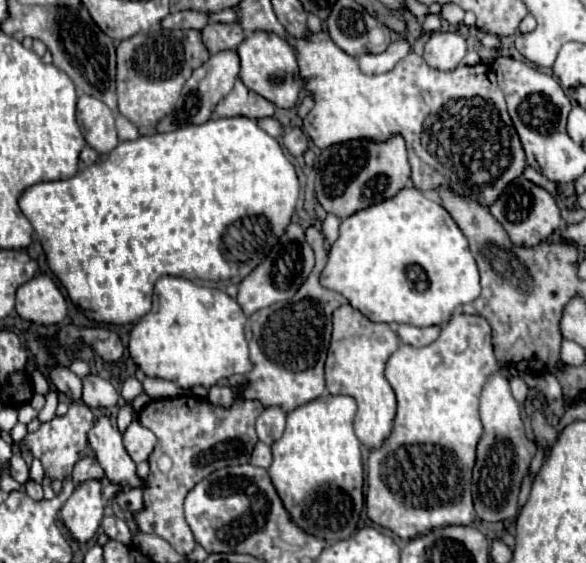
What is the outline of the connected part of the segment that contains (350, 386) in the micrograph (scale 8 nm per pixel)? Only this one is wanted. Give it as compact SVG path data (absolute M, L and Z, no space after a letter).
M348 303L334 311L334 331L326 359L326 389L332 395L348 395L356 399L358 411L354 419L354 431L368 449L380 447L392 431L396 395L384 377L384 363L398 349L398 345L400 339L394 337L390 325L366 319Z

